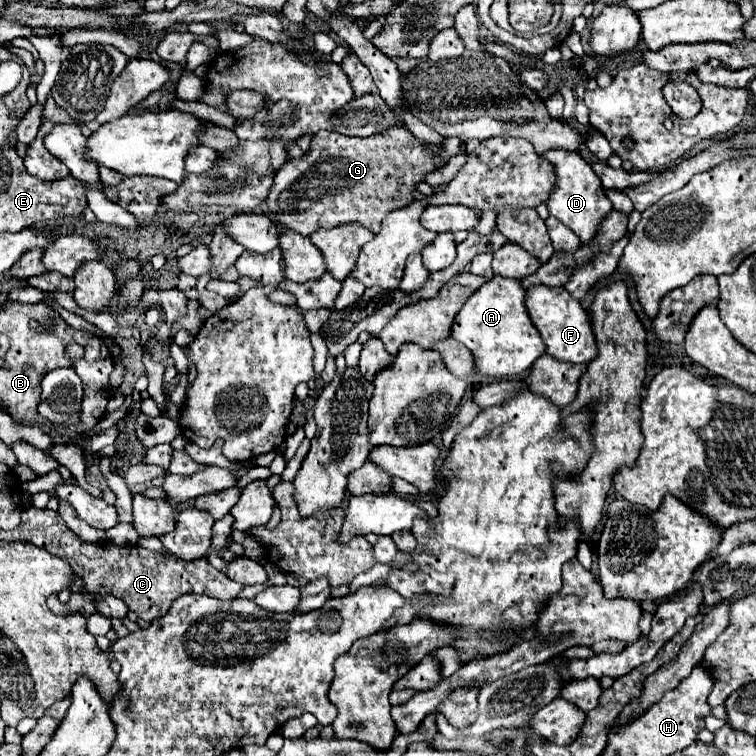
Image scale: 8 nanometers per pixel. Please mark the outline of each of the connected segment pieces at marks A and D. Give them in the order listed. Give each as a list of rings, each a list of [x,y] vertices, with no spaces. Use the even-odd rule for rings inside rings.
[[[495,275],[493,279],[483,283],[457,313],[451,327],[451,335],[473,353],[475,365],[483,375],[521,375],[529,371],[533,361],[545,353],[543,339],[539,337],[539,331],[527,317],[525,295],[527,289],[523,289],[521,281],[515,281],[513,277]]]
[[[551,149],[551,153],[545,153],[543,157],[555,167],[557,175],[557,187],[551,191],[551,197],[547,199],[549,213],[559,221],[563,221],[569,229],[573,229],[579,235],[581,243],[591,241],[599,221],[611,211],[611,201],[603,185],[599,185],[599,177],[591,169],[591,165],[581,157],[579,151]]]

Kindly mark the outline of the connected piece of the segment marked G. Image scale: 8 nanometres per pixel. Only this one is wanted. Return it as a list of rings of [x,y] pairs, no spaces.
[[[393,127],[381,135],[373,135],[365,139],[345,137],[335,131],[319,131],[311,139],[311,147],[309,151],[303,153],[303,157],[289,159],[275,173],[275,183],[267,195],[267,211],[275,223],[281,223],[283,227],[293,229],[301,235],[311,235],[319,227],[335,227],[341,223],[361,223],[377,233],[381,229],[383,217],[389,211],[407,205],[413,197],[413,191],[417,189],[417,183],[425,181],[427,173],[435,171],[439,165],[445,165],[451,157],[463,151],[465,145],[459,139],[451,137],[443,141],[443,145],[439,147],[439,155],[433,157],[427,151],[427,145],[411,137],[411,131],[403,127]]]

